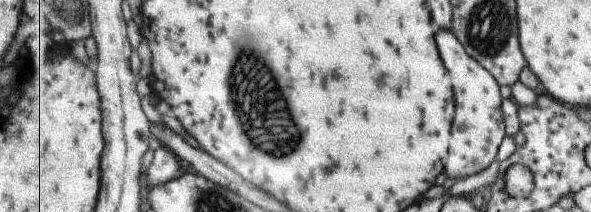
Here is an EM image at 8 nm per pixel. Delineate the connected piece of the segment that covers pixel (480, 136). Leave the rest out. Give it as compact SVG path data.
M452 29L437 31L437 45L441 57L445 57L445 65L449 65L449 73L453 73L453 87L457 93L457 121L452 125L453 141L450 140L451 153L445 171L446 177L457 181L483 172L497 159L499 147L507 134L504 99L500 82L480 61L467 55Z

